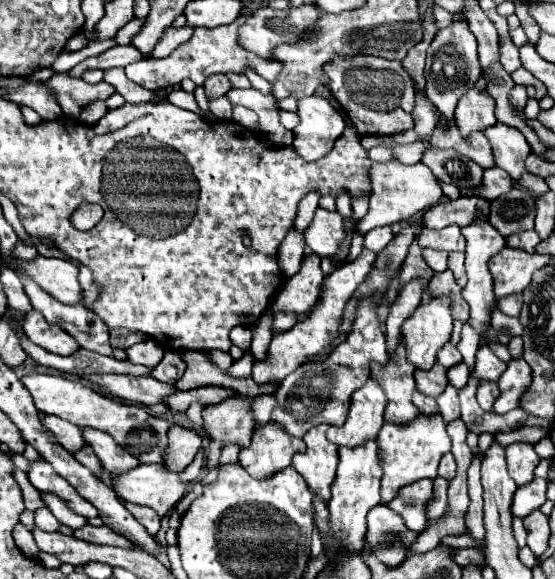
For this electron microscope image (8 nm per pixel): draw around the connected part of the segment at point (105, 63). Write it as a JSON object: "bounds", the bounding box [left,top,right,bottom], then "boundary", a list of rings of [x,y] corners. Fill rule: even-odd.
{"bounds":[70,46,144,78],"boundary":[[[114,46],[110,50],[106,50],[104,54],[100,56],[94,56],[94,58],[86,58],[84,62],[76,64],[72,70],[70,70],[70,76],[72,78],[80,78],[84,70],[88,68],[98,68],[98,70],[106,70],[106,68],[112,68],[112,66],[126,66],[126,64],[132,64],[136,60],[144,60],[144,54],[138,52],[138,48],[132,48],[132,46]]]}

